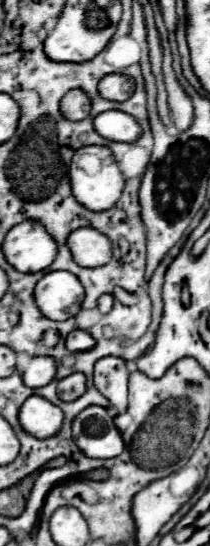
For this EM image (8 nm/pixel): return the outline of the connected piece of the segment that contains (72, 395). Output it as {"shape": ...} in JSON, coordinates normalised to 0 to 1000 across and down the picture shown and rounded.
{"shape":[[[348,683],[310,694],[290,694],[271,705],[271,720],[300,734],[357,734],[367,727],[386,727],[405,720],[405,687]]]}

